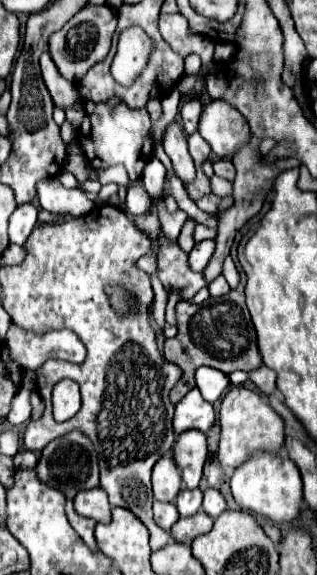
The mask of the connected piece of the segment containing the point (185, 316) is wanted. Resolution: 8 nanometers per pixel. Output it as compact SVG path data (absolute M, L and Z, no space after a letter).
M247 223L235 236L230 250L237 269L240 273L240 282L237 289L231 289L223 297L211 297L199 305L193 305L189 301L177 303L177 329L179 333L173 339L165 341L163 357L169 363L175 363L183 375L171 389L171 403L177 403L187 391L195 387L195 369L201 365L213 367L223 371L225 375L241 369L241 371L253 371L261 365L261 355L257 349L257 335L245 305L245 285L247 276L238 261L237 249L242 237L247 233L251 223Z

